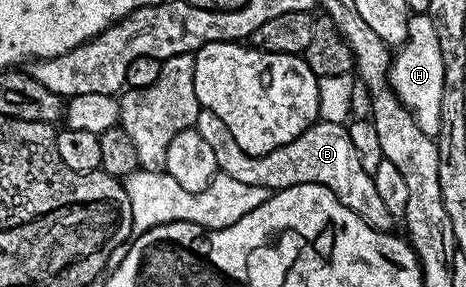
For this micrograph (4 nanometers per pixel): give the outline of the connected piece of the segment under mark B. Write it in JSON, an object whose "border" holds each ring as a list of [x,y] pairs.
{"border":[[[202,109],[198,113],[196,130],[208,145],[212,145],[212,153],[216,153],[219,172],[228,177],[236,177],[236,181],[244,181],[244,185],[260,185],[270,192],[283,191],[292,185],[324,185],[352,213],[356,213],[368,225],[378,230],[389,232],[395,216],[384,209],[384,201],[380,201],[380,193],[376,193],[373,175],[364,171],[360,157],[353,148],[347,128],[340,123],[323,123],[315,121],[300,137],[288,141],[288,145],[280,145],[280,149],[272,149],[272,153],[249,155],[236,145],[232,133],[228,133],[228,125],[216,117],[216,113]]]}

